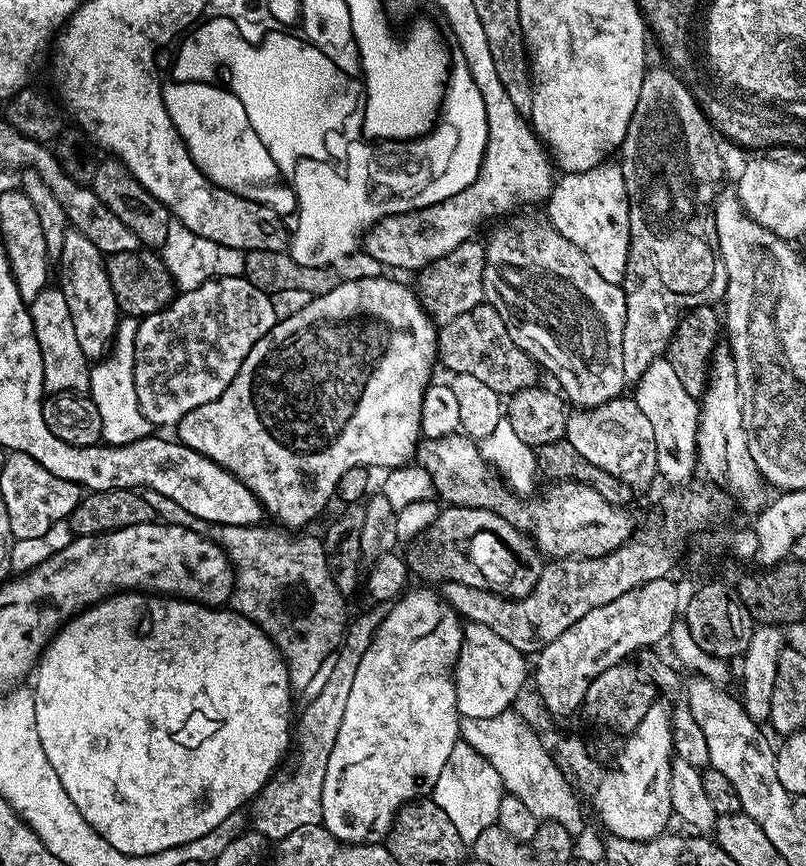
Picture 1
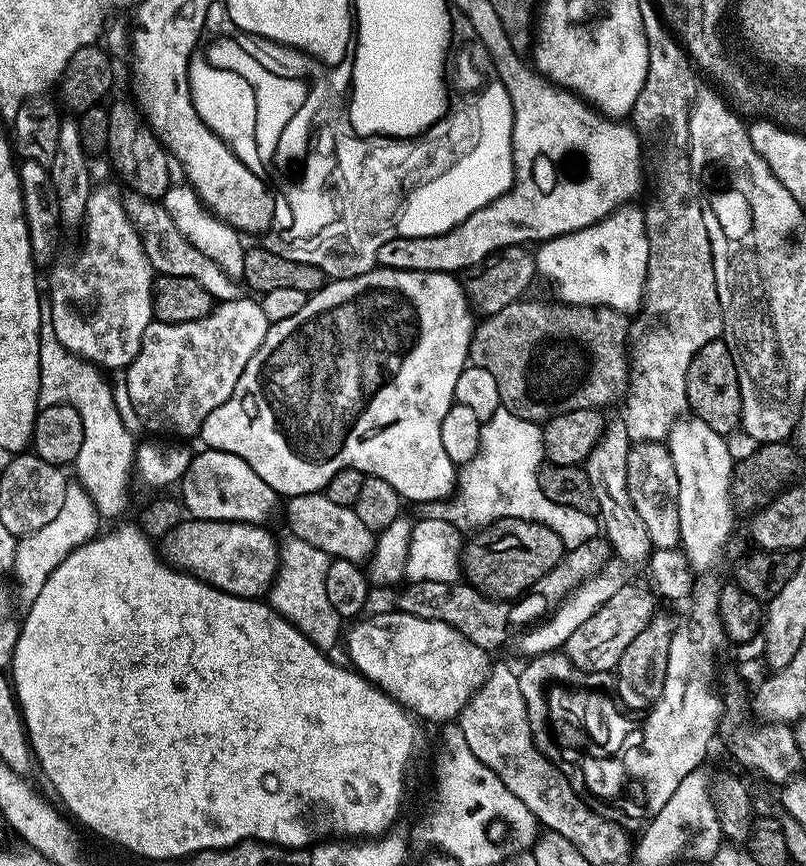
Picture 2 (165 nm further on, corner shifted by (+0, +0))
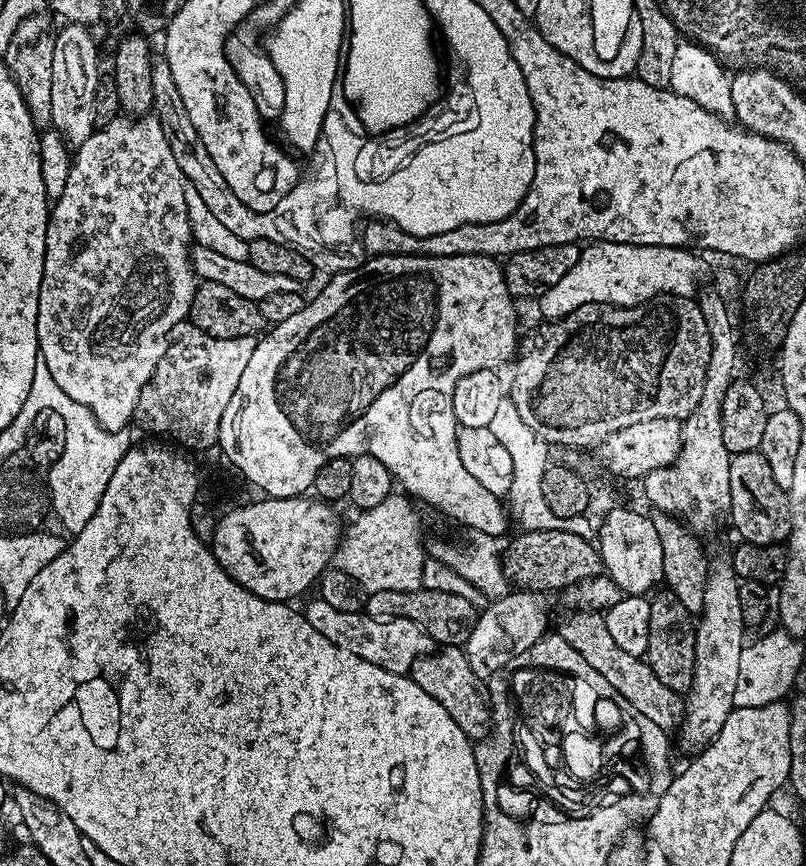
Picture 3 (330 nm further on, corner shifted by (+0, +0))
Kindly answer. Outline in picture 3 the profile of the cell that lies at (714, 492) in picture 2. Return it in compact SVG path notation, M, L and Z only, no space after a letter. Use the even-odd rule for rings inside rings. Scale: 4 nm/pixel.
M709 571L704 591L704 610L699 613L696 626L694 654L694 682L686 694L684 722L678 729L680 744L691 750L703 750L722 730L726 718L737 707L736 691L742 685L740 659L746 643L746 629L740 605L740 580L735 572Z

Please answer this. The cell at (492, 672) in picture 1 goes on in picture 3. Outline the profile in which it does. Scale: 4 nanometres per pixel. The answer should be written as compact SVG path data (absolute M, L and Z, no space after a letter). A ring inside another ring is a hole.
M313 598L308 605L303 605L302 611L306 622L310 622L318 634L326 634L334 646L342 646L342 650L350 650L350 654L358 654L358 658L366 658L366 662L374 662L374 666L382 666L382 670L390 670L399 676L409 675L414 662L434 648L428 631L418 626L418 622L410 622L406 618L385 620L364 612L334 610L334 606L319 598Z

